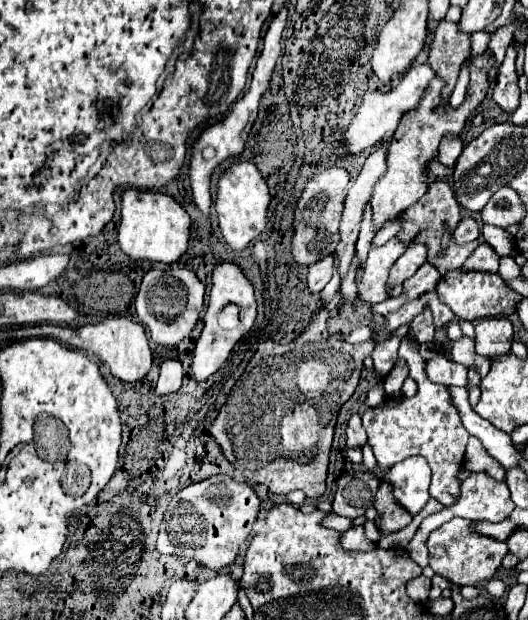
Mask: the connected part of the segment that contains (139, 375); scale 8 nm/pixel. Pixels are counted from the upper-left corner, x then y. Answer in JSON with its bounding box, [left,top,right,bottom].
[16,318,152,382]

